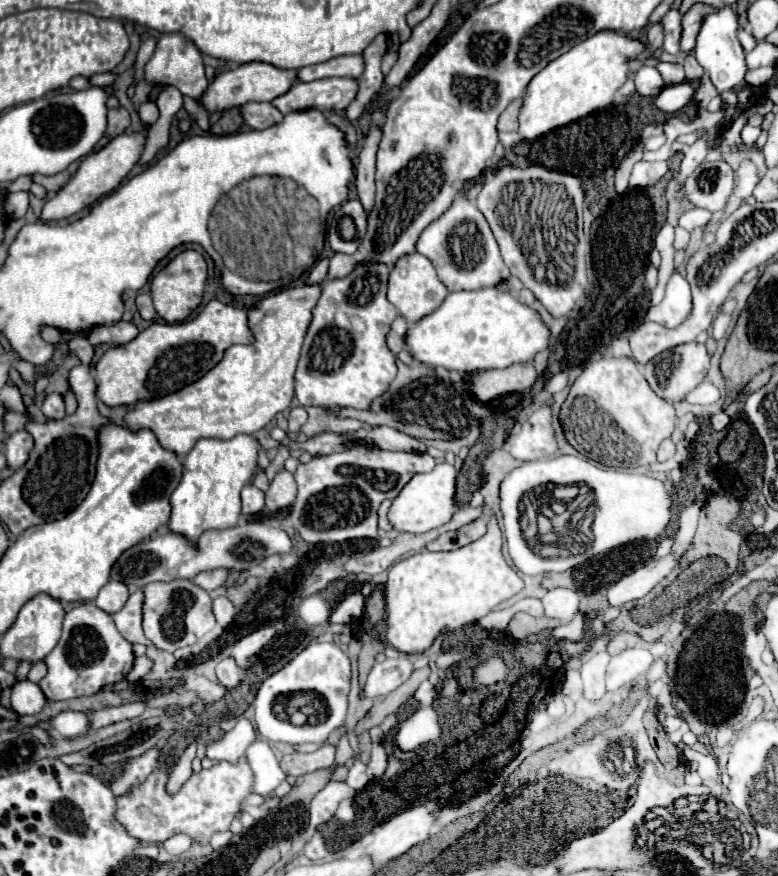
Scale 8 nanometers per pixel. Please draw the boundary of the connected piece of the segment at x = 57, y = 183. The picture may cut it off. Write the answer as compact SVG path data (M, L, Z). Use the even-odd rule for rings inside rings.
M67 172L67 176L61 176L61 174L57 174L57 176L41 176L41 174L35 174L33 176L33 182L45 186L49 192L55 194L55 192L59 192L67 184L69 178L71 178L71 172Z

